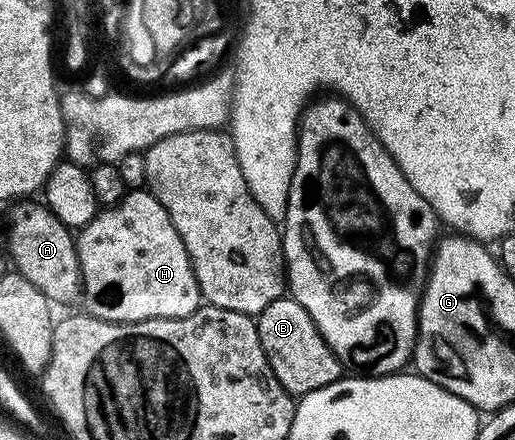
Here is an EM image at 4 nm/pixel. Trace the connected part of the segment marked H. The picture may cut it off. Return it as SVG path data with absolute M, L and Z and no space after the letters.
M131 189L122 197L120 204L99 209L93 220L77 231L76 245L78 247L78 264L82 273L82 297L80 302L81 305L86 305L83 306L85 313L89 314L91 318L99 318L101 322L143 322L153 318L183 318L191 314L193 310L197 310L203 301L194 269L190 263L190 257L184 248L184 240L180 240L180 232L176 232L172 220L168 220L168 212L164 212L164 204L160 204L160 200L156 200L156 196L150 193L149 189Z

